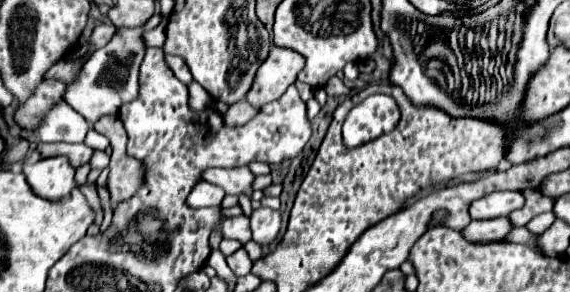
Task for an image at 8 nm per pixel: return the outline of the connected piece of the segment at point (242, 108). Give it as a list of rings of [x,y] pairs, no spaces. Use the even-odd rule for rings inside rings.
[[[238,101],[228,107],[228,111],[224,113],[224,121],[228,127],[242,127],[250,119],[254,119],[256,113],[258,113],[258,109],[250,107],[248,101]]]

